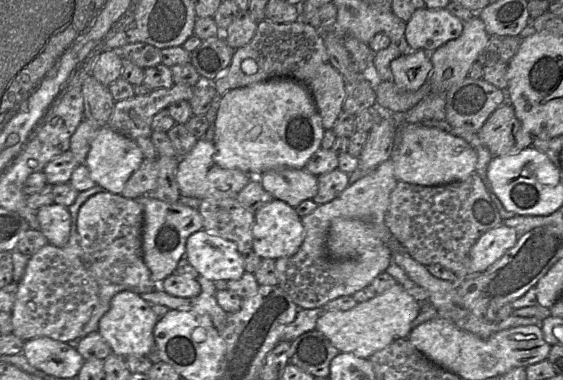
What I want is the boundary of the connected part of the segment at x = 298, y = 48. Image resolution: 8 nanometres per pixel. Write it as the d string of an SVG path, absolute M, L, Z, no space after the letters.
M266 18L258 23L248 44L235 50L226 71L214 80L219 95L270 79L293 79L304 85L311 94L322 126L332 129L345 99L343 76L329 61L320 31L304 21L275 23Z

